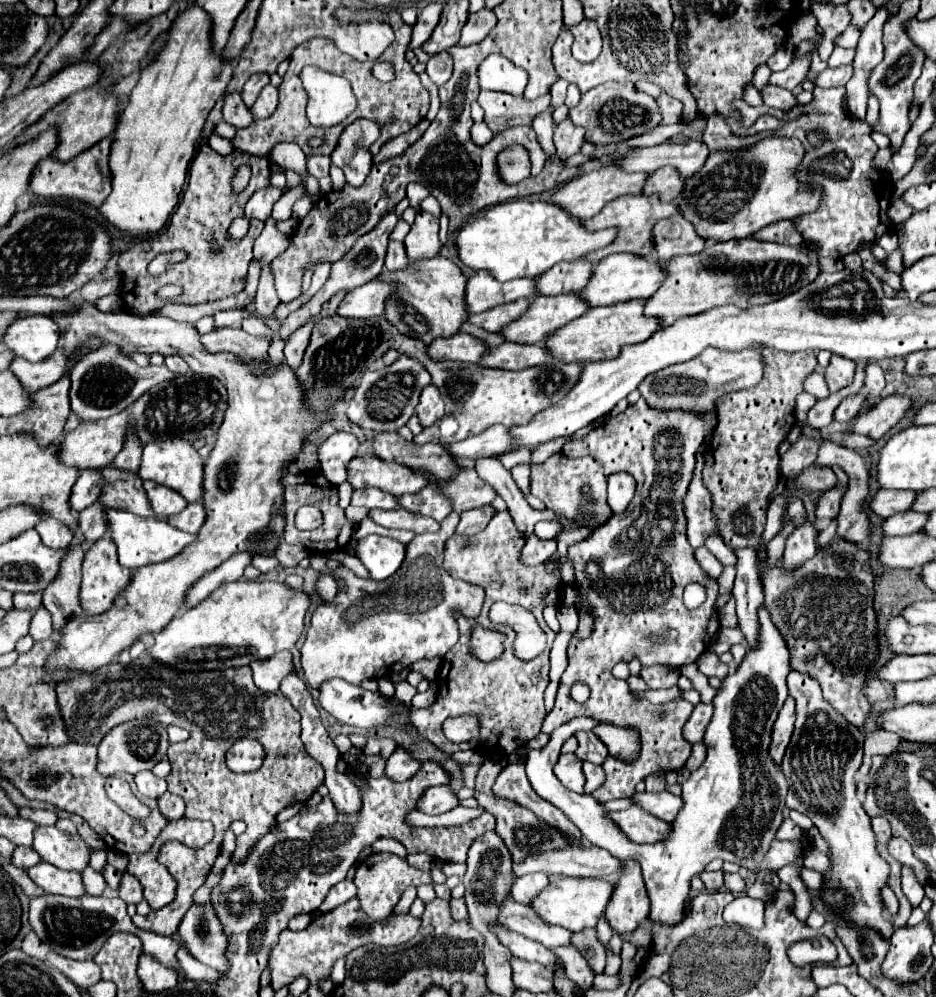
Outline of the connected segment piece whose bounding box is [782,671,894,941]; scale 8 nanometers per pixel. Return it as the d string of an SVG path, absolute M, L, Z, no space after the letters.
M790 671L788 691L796 701L796 727L782 759L782 771L788 781L786 805L812 819L830 851L830 867L820 873L820 899L832 917L850 923L856 929L872 929L886 941L894 933L892 921L884 915L882 889L888 887L890 867L876 849L876 835L870 817L856 797L854 773L862 763L864 735L824 701L820 685L802 673Z

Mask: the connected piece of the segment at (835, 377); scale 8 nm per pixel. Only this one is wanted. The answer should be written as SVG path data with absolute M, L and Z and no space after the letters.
M832 355L830 365L824 371L824 377L826 377L826 383L828 383L830 393L840 391L842 387L846 387L846 385L852 383L852 377L854 377L854 361L848 361L844 357Z

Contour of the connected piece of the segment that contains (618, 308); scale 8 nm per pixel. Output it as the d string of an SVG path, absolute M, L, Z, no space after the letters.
M632 299L632 301L614 303L606 307L594 307L588 313L584 313L584 317L578 317L576 321L570 321L570 325L564 325L564 329L560 329L560 333L556 333L552 341L546 341L546 347L554 359L562 359L566 363L568 361L588 363L588 361L612 359L620 353L622 345L646 341L648 337L652 337L652 333L656 333L656 329L662 327L660 317L654 319L644 315L644 305L646 305L646 299L636 299L636 301Z

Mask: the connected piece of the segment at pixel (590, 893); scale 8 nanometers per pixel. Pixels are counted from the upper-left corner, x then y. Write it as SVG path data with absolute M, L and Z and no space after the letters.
M562 877L552 881L536 901L532 909L550 925L560 925L570 931L584 931L598 925L598 919L604 915L604 909L614 893L614 883L604 879L580 879L580 877Z

